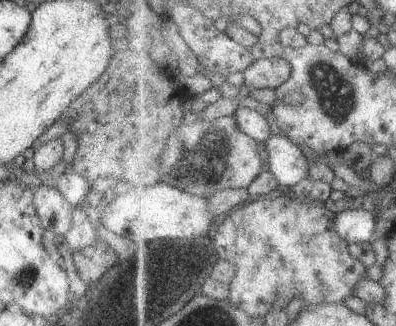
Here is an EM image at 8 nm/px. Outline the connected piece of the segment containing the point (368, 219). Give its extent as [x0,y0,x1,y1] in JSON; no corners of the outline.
[336,207,377,243]

